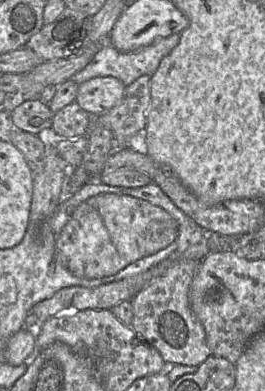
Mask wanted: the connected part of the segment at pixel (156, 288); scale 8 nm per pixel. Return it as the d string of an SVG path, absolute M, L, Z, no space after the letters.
M185 260L175 264L130 300L133 307L132 329L152 345L165 362L199 366L211 356L205 330L191 310L189 301L190 286L199 263Z

